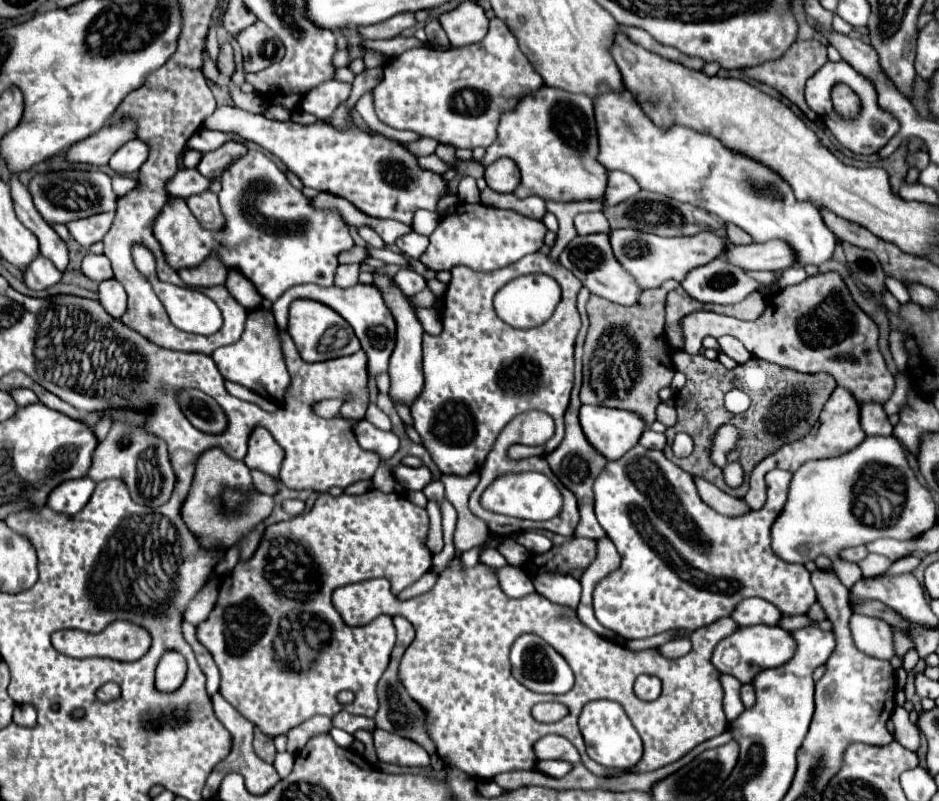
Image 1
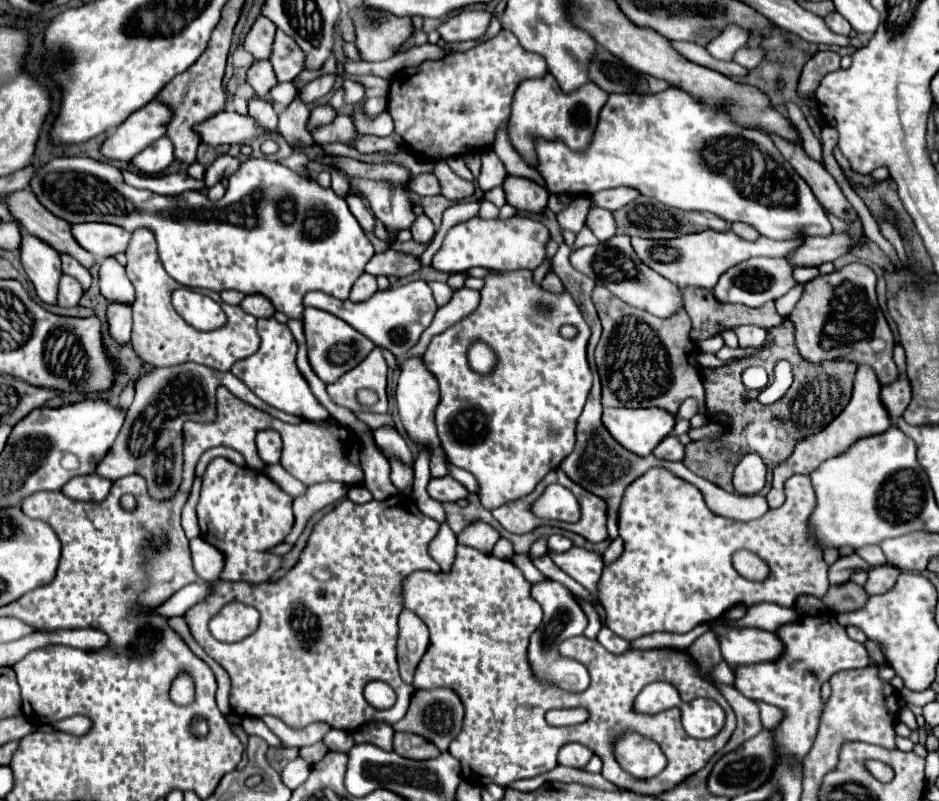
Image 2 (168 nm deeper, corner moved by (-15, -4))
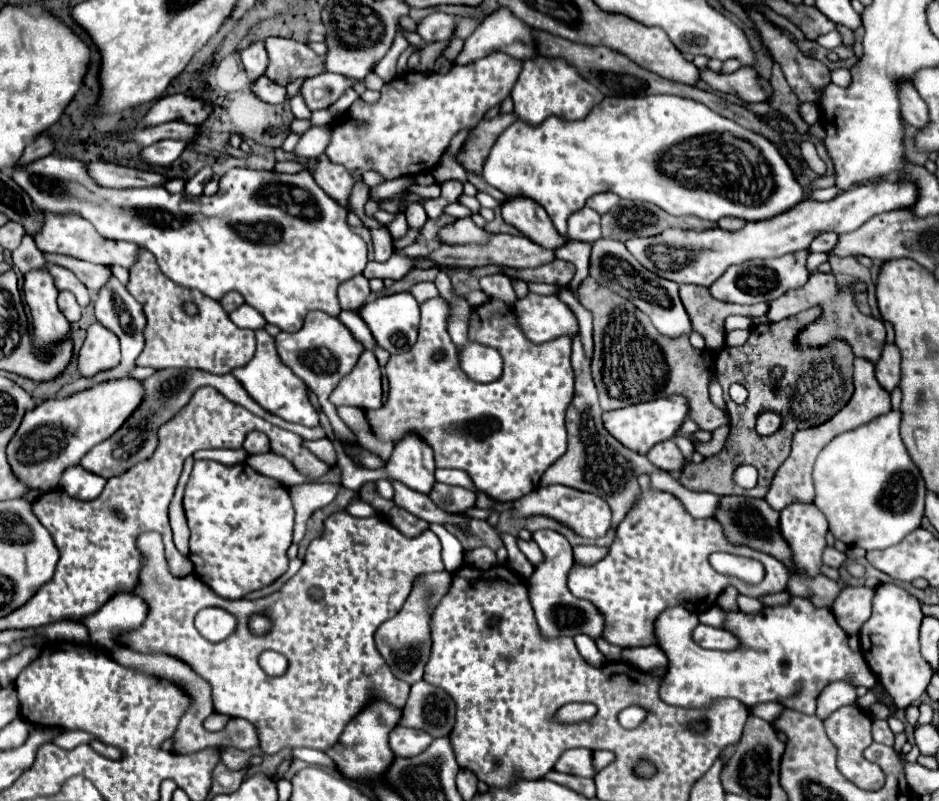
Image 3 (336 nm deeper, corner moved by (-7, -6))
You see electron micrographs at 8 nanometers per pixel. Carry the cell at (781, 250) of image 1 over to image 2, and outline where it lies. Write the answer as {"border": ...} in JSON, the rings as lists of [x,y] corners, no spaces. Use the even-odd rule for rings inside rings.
{"border":[[[832,234],[826,238],[808,236],[796,250],[786,254],[784,258],[788,258],[788,264],[792,268],[802,268],[802,266],[808,268],[808,266],[820,266],[824,262],[834,262],[848,250],[850,250],[848,234],[838,234],[838,236]]]}

